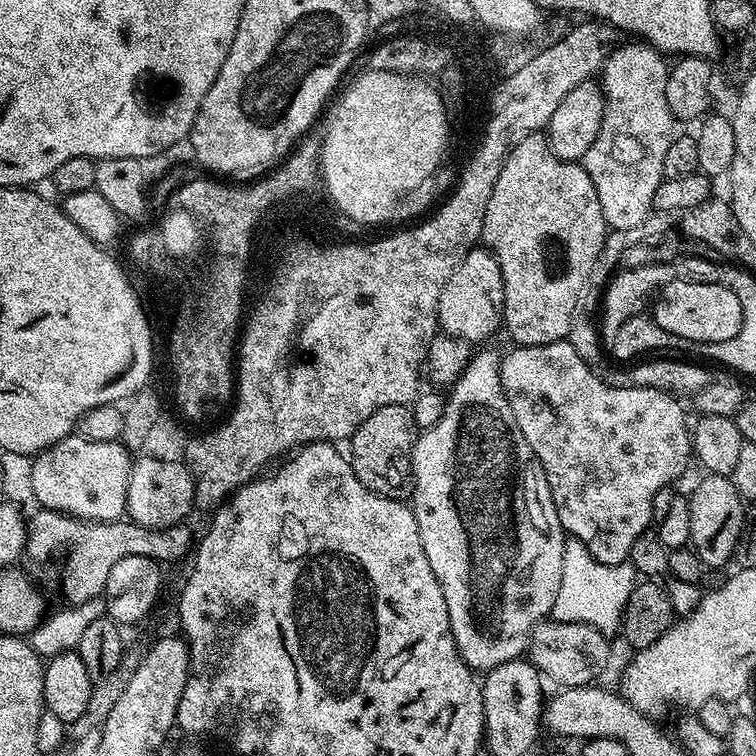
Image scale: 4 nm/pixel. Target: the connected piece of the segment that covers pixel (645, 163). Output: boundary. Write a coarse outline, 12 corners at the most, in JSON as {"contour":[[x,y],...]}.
{"contour":[[621,43],[582,161],[612,230],[649,223],[678,135],[669,61]]}

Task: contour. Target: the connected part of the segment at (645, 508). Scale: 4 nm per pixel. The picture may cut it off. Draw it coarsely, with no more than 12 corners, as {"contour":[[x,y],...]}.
{"contour":[[567,339],[500,377],[565,533],[625,563],[693,459],[683,403]]}

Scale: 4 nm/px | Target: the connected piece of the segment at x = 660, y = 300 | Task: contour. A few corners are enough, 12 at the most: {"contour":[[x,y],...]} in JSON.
{"contour":[[670,282],[650,315],[699,344],[742,330],[738,294],[710,282]]}

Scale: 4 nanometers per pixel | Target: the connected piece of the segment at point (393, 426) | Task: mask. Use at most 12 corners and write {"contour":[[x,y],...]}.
{"contour":[[409,405],[374,410],[350,437],[358,482],[407,501],[417,435]]}

